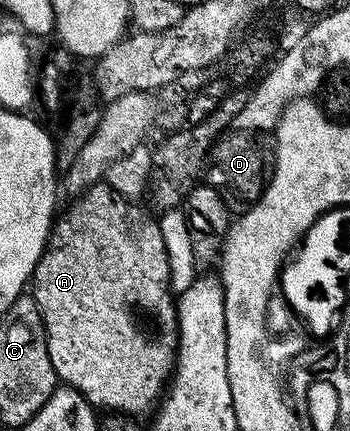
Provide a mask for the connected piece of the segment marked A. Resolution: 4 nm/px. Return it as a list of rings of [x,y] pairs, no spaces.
[[[106,183],[91,185],[72,203],[73,205],[65,213],[63,210],[55,218],[52,231],[48,234],[48,245],[44,249],[44,254],[38,259],[30,282],[30,296],[38,303],[38,311],[42,315],[42,323],[46,331],[46,347],[50,351],[50,363],[57,378],[65,386],[83,393],[84,398],[97,410],[139,415],[138,413],[144,413],[148,408],[151,410],[161,400],[174,372],[176,348],[180,345],[180,328],[176,318],[177,298],[168,284],[170,271],[173,268],[170,264],[170,254],[166,251],[166,244],[162,239],[159,220],[147,208],[139,209],[141,207],[139,204],[127,201],[122,195],[118,195],[114,187]]]

